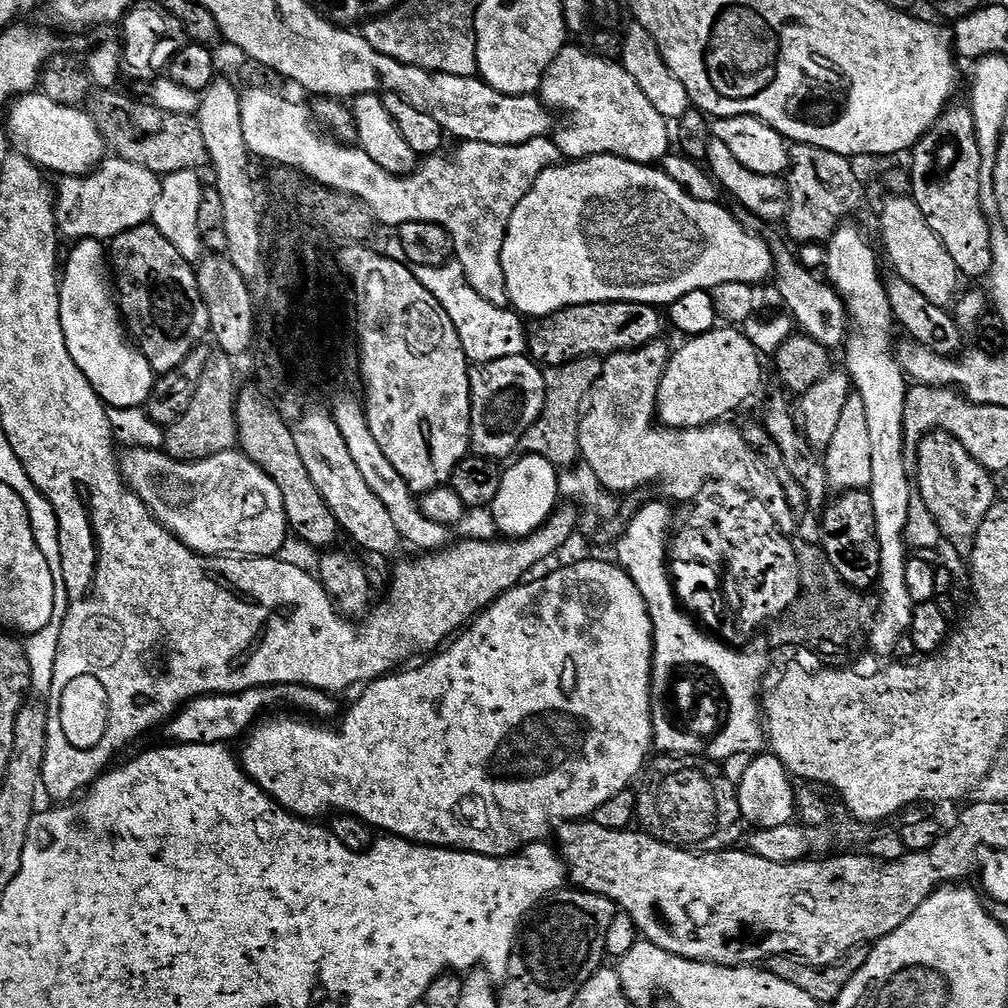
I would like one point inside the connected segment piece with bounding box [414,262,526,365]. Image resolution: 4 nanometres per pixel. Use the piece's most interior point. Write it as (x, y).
(488, 332)

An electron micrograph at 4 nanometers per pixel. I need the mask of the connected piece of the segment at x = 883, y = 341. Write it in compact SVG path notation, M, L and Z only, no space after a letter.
M848 226L837 227L835 234L826 242L828 250L824 276L827 283L841 296L854 327L855 335L847 341L844 348L844 368L850 375L853 389L864 402L866 422L870 429L870 491L874 502L876 537L880 543L880 578L879 608L867 647L880 656L892 658L895 657L898 638L905 633L911 633L916 609L910 590L906 586L906 566L910 559L910 549L904 542L910 502L914 495L910 464L909 461L908 464L904 461L905 402L909 387L903 368L895 357L891 330L894 328L894 319L882 274L878 272L876 254L860 231L844 227Z

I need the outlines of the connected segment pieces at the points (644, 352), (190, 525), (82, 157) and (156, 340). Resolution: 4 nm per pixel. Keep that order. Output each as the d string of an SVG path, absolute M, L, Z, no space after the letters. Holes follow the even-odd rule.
M658 339L629 352L616 352L604 360L602 374L588 392L588 399L580 414L579 457L592 468L596 478L609 493L632 492L662 480L658 486L669 497L666 497L669 501L690 504L703 495L696 488L696 472L692 472L692 468L696 468L696 456L700 456L700 448L696 448L696 428L666 428L658 423L656 414L658 390L670 355L670 348L664 343L663 339ZM688 488L696 488L692 497L680 496L680 492L688 492Z
M132 448L128 453L119 457L120 475L124 477L125 484L139 496L140 501L152 511L152 517L160 523L167 532L177 536L187 548L200 553L201 556L227 556L229 554L241 558L255 558L257 556L276 556L279 548L283 546L287 540L290 540L290 529L288 527L288 519L286 518L286 510L282 502L282 490L278 490L278 486L263 470L254 462L250 462L248 457L239 450L231 452L223 452L217 456L211 456L205 460L193 460L191 462L181 462L175 460L163 450L155 452L152 448Z
M35 91L16 97L6 115L8 136L20 147L17 148L19 155L28 157L41 170L57 172L60 178L87 176L96 171L106 159L103 136L83 107L71 108L55 104L48 96Z
M149 222L134 226L110 241L110 272L114 277L115 291L118 293L121 317L135 347L139 348L146 362L150 362L153 373L177 371L187 355L199 346L210 332L210 314L198 290L196 268L178 254L172 242L164 238L155 225Z

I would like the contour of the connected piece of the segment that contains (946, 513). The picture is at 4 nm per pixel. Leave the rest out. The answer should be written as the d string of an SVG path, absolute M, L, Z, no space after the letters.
M937 430L927 433L921 440L924 441L916 448L916 464L914 460L914 484L918 495L926 502L926 510L934 514L941 537L947 543L949 540L958 551L971 553L986 514L997 503L997 481L953 433Z

